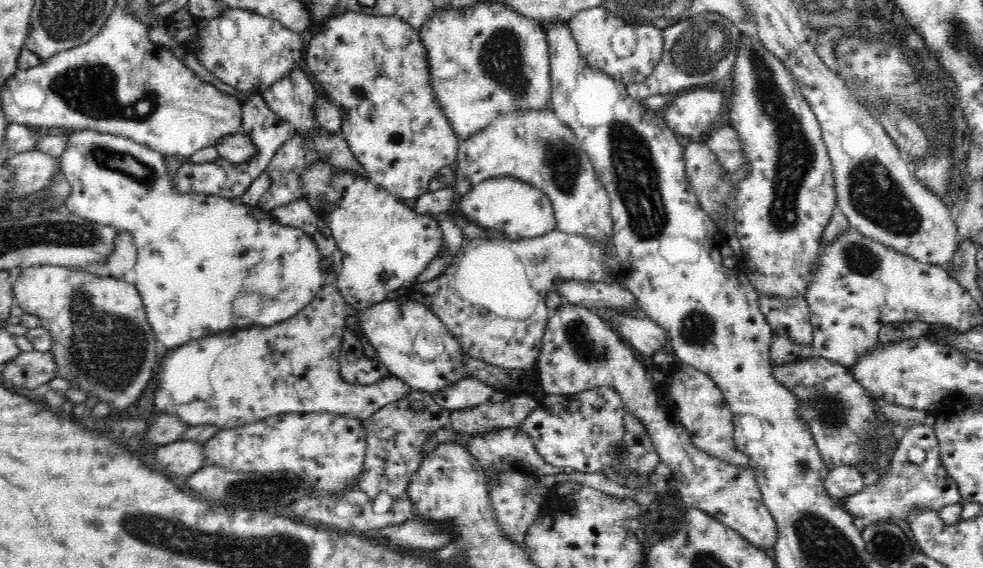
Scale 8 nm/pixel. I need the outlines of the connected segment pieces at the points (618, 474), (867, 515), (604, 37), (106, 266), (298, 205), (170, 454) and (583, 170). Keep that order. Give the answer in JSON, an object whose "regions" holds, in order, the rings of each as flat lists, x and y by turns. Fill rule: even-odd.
{"regions":[[[610,386,574,395,546,395,518,429,531,436,546,463,570,466,578,472,602,472,618,484,636,475,649,477,661,462,646,426,627,410,620,394],[612,465,616,465,612,468,616,472,609,470]],[[920,424,901,432,899,448,880,480,865,486,862,492,848,496,841,501,846,511,866,523,886,522,892,518,908,520,908,513,915,508,940,511,950,504,964,504,956,481,949,476,940,459,940,444,935,429]],[[604,6,586,8,567,24,576,40,580,55,583,56,586,63,611,76,617,83,628,85,644,82,654,72,654,68,658,66,658,62,662,58,664,33,661,28,652,25,634,25,633,30,638,37,638,46,636,46,634,54,628,57,616,56,616,52,612,51,611,40,614,32,620,26,626,26,626,21]],[[118,230,112,252,105,261,75,267,75,270,83,270,100,278,120,280,120,278,124,278,124,274,128,274,130,270,134,269,136,260,138,260,138,247,134,243,134,237,128,231]],[[304,198,276,206,271,210,270,215,280,224,301,228,311,235,316,232,317,223,320,220,319,216,313,211,311,204]],[[191,440,158,446,156,464,164,472,178,474,178,476,190,476,192,472,200,470,202,464,207,464,206,457,204,457,204,446]],[[551,107,543,109,529,108,521,111,516,109,503,115,499,113,493,121,490,121,484,128,472,133,472,136,469,136,458,147,456,166,458,166,456,168,457,180,453,186,458,189,462,196,466,192,472,191,472,188,475,188,483,181,489,180,488,178,498,176,512,176,540,188,552,201,554,217,556,217,556,229,575,235,586,235,594,239,598,245,608,249,608,265,610,265,611,279,614,279,619,271,622,272,619,257,617,254,613,254,616,250,612,243,611,198,604,189,604,184,599,181,593,162,582,148,580,139,564,121,560,121]]]}

